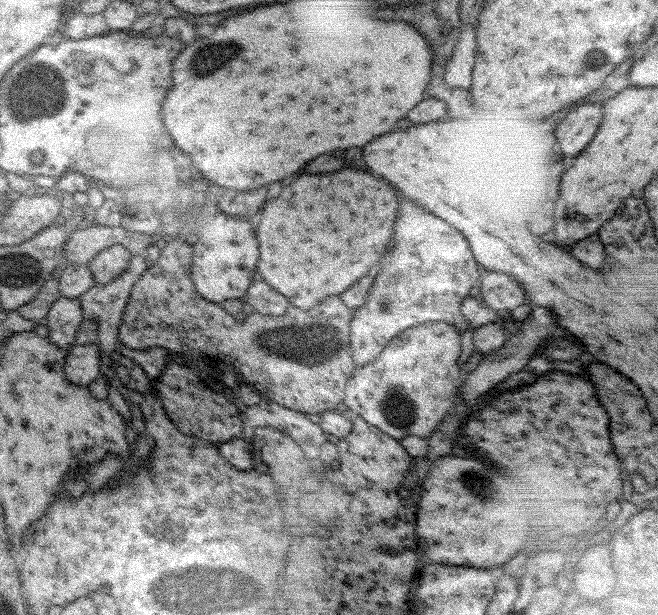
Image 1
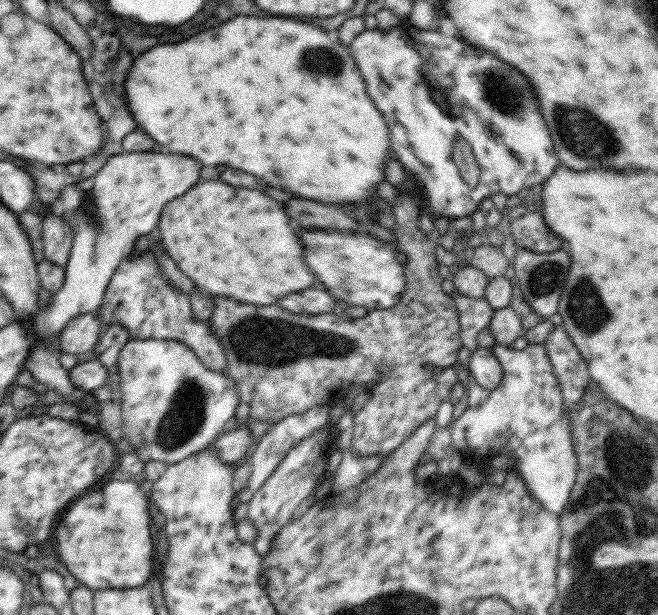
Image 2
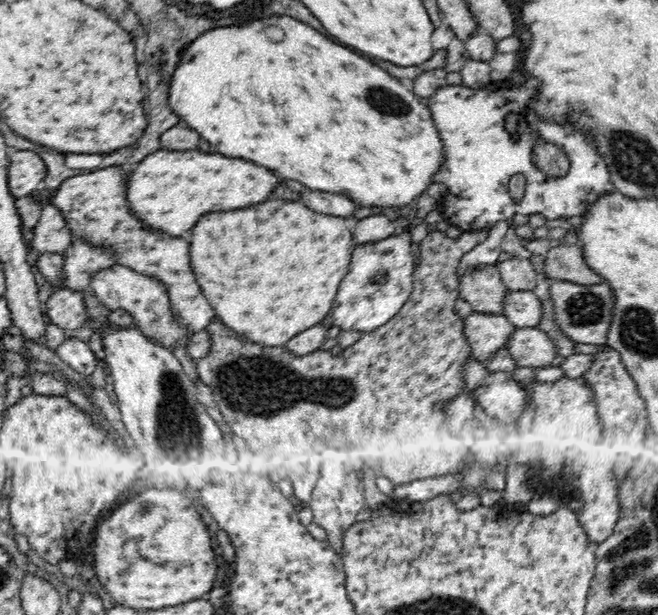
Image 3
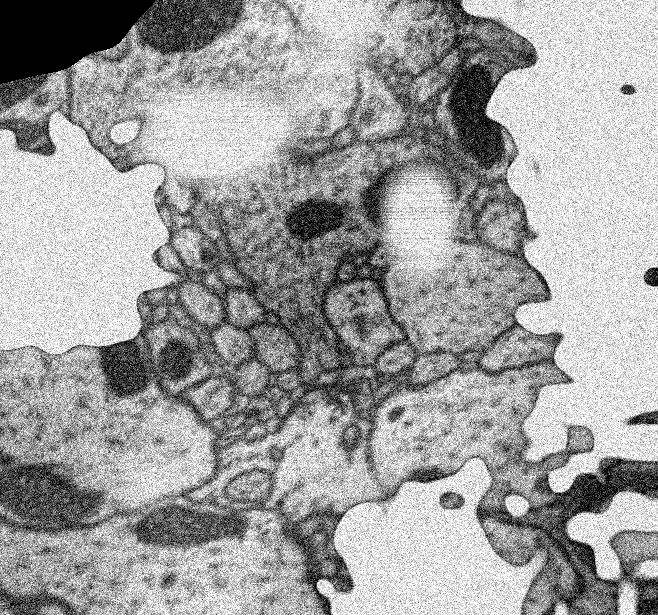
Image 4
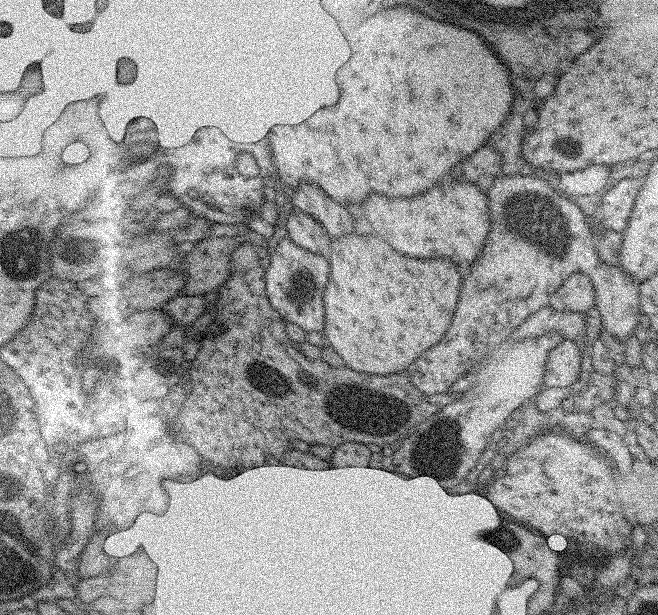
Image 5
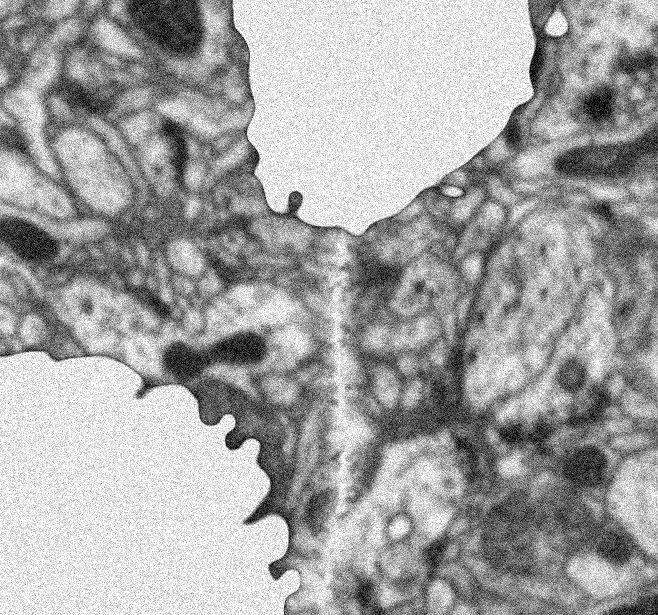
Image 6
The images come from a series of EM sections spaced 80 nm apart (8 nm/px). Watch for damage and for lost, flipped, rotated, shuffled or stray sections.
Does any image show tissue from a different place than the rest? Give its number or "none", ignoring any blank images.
6

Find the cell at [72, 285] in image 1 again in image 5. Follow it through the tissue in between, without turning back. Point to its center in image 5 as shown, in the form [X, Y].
[151, 289]

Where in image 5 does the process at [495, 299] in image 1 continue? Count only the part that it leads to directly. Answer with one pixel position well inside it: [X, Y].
[564, 363]

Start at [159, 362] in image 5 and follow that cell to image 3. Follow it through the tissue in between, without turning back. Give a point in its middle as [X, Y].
[497, 394]

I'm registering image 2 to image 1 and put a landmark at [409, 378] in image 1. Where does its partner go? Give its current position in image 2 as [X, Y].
[174, 397]

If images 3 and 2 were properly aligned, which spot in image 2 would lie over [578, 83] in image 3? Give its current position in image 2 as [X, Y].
[488, 44]

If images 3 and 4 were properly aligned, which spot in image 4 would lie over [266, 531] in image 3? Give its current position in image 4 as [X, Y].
[396, 26]

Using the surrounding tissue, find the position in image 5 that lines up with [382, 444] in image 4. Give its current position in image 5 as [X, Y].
[268, 153]

